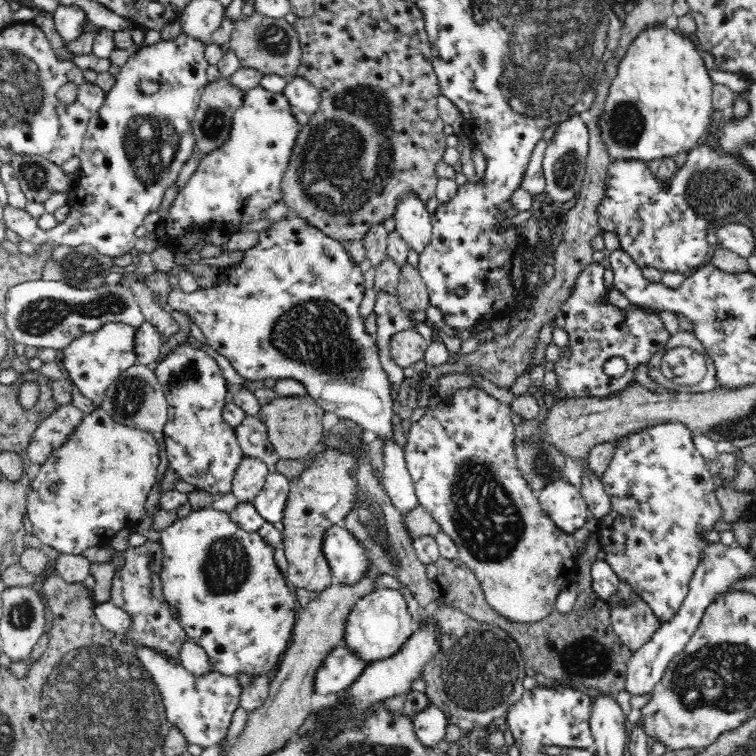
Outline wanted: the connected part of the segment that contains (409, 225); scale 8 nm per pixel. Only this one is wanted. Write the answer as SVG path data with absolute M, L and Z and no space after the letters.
M415 194L406 196L395 208L393 220L402 241L419 255L432 240L432 220L426 206Z

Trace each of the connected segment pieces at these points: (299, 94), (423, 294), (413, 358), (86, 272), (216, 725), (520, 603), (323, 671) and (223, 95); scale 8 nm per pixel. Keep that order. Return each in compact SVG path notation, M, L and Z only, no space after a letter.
M297 74L289 78L283 94L293 110L302 110L308 115L317 110L320 102L320 91L309 80Z
M409 264L400 268L396 296L400 305L411 312L415 310L425 311L431 306L427 284L417 267Z
M414 329L396 332L388 342L392 360L402 368L408 368L422 360L428 345L429 343Z
M58 245L44 263L42 280L60 281L74 288L101 288L104 278L117 270L112 257L102 255L92 245Z
M132 644L135 655L142 667L151 675L158 687L167 720L176 727L188 744L196 744L203 749L214 746L220 738L227 736L233 713L241 700L242 686L236 677L222 675L211 670L206 675L196 677L183 668L181 662L170 659L162 651Z
M477 385L458 389L445 398L437 397L435 403L433 401L431 404L428 404L426 408L415 416L414 421L410 424L407 442L404 444L403 451L405 452L408 472L410 477L412 477L412 483L414 483L418 504L432 515L432 521L436 521L440 525L440 530L448 533L450 539L454 541L458 549L459 559L463 560L477 576L488 604L502 616L508 618L508 620L524 623L536 622L548 616L555 609L558 594L569 584L576 581L575 577L579 574L576 564L579 558L579 544L572 534L568 534L561 528L558 528L558 525L548 515L544 514L544 509L539 508L536 493L522 476L517 465L515 453L515 423L512 422L510 417L513 413L509 403L494 398Z
M346 642L338 644L318 668L315 692L328 696L348 689L364 674L368 663L358 653L354 653Z
M224 76L203 88L193 118L196 153L208 155L228 140L233 114L243 100L244 92L232 87Z

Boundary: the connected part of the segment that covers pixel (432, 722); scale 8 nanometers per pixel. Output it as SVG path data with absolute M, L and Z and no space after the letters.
M430 704L422 713L413 718L416 736L424 746L436 748L438 742L445 736L448 718L442 709Z

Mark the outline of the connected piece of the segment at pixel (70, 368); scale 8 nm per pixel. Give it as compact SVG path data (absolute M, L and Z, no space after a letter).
M106 322L94 332L68 342L62 351L61 364L68 378L78 387L79 392L100 407L109 386L133 364L137 363L135 338L137 328L124 322Z

